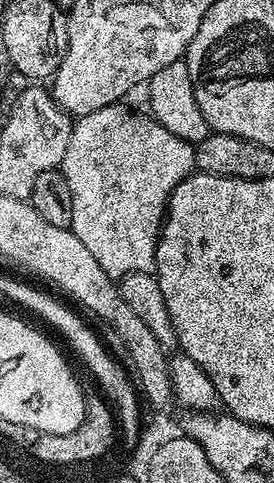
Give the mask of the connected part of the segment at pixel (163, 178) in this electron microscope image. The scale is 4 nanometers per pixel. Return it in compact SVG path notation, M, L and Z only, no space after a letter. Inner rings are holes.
M114 103L76 118L65 157L59 166L71 187L73 233L83 242L83 247L95 255L99 267L103 267L103 271L114 279L123 278L131 272L154 272L157 238L169 196L174 187L195 169L195 149L190 142L171 135L171 131L164 129L155 119L136 117L121 107Z

